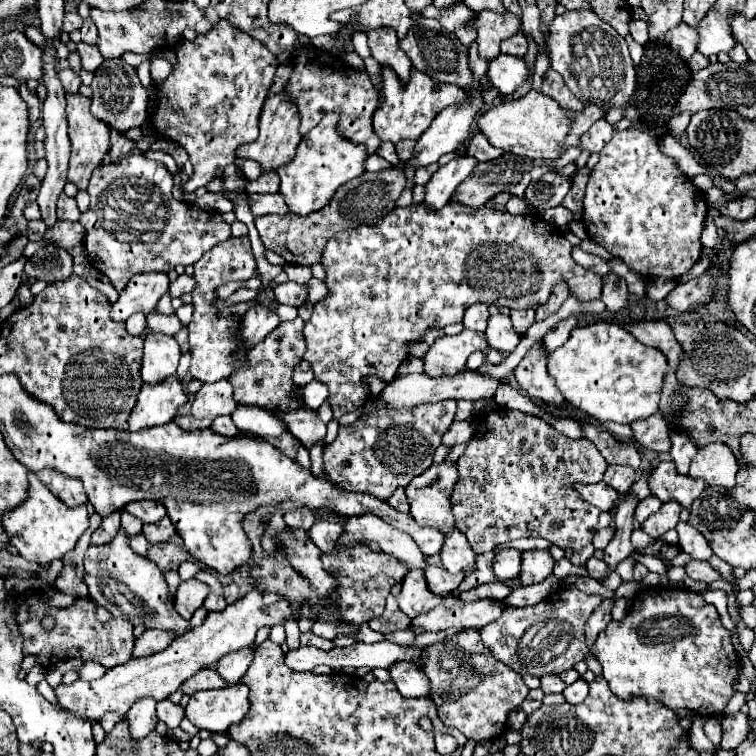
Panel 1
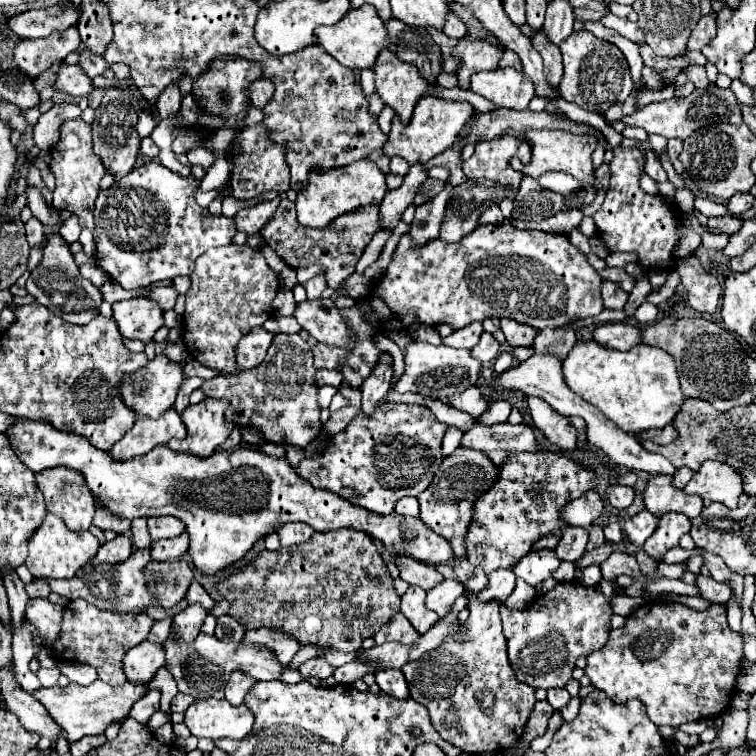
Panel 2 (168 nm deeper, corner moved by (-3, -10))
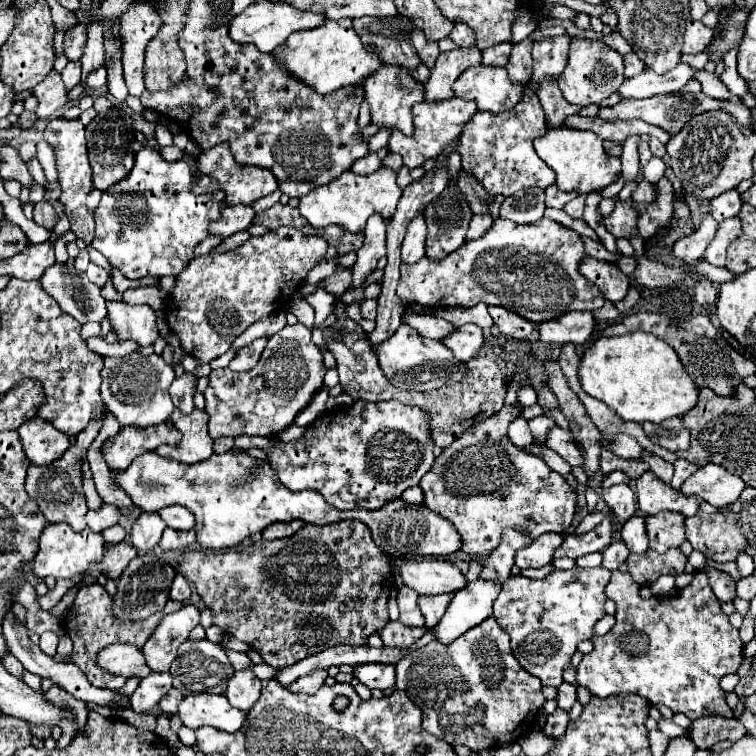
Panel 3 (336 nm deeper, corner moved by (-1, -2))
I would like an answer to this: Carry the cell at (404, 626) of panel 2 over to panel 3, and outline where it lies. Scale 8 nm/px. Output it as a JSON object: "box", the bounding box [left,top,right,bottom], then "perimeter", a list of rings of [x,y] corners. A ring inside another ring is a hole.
{"box":[378,620,424,648],"perimeter":[[[390,620],[382,630],[378,630],[378,636],[386,646],[398,646],[398,648],[410,648],[422,634],[424,628],[402,626],[400,620]]]}

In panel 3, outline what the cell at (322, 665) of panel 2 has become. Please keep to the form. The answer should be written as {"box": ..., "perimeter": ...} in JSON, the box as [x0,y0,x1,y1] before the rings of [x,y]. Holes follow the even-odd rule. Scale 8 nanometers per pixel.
{"box":[288,670,328,694],"perimeter":[[[312,670],[310,674],[306,674],[306,676],[302,676],[302,678],[298,678],[298,680],[294,680],[288,688],[292,690],[292,692],[304,692],[304,694],[314,694],[322,684],[324,684],[324,680],[326,680],[326,676],[328,676],[328,672],[326,670]]]}

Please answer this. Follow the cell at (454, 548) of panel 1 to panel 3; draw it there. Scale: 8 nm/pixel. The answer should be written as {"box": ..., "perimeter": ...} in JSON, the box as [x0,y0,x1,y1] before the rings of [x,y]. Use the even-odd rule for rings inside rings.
{"box":[396,616,546,752],"perimeter":[[[494,616],[470,628],[466,634],[450,644],[432,640],[430,644],[412,650],[396,664],[396,688],[404,690],[408,698],[416,706],[420,706],[424,730],[448,744],[464,744],[472,752],[480,752],[484,748],[498,748],[502,744],[520,740],[520,736],[534,726],[532,720],[536,720],[538,710],[546,702],[546,698],[542,696],[540,680],[528,674],[516,662],[510,650],[510,638],[498,626]]]}

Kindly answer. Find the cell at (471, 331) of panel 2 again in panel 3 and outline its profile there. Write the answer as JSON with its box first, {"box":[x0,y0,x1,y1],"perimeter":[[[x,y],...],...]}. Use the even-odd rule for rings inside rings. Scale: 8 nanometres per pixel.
{"box":[402,314,454,340],"perimeter":[[[404,314],[402,316],[404,322],[408,322],[416,332],[420,332],[426,338],[436,338],[442,340],[446,338],[446,334],[450,334],[450,330],[454,328],[450,322],[442,320],[442,318],[434,318],[428,314]]]}

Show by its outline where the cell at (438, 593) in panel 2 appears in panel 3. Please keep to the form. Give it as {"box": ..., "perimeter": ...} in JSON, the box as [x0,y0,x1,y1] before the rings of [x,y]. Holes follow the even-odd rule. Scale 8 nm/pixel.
{"box":[418,594,454,628],"perimeter":[[[436,594],[436,596],[420,596],[418,605],[424,618],[426,618],[426,628],[432,628],[440,622],[446,606],[450,604],[454,594]]]}

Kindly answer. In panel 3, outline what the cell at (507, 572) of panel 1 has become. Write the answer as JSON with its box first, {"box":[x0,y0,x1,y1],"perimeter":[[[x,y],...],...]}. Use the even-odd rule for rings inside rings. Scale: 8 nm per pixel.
{"box":[434,580,498,644],"perimeter":[[[476,580],[458,590],[446,608],[446,614],[434,628],[434,636],[448,644],[466,630],[474,628],[492,614],[492,604],[498,596],[498,582]]]}

